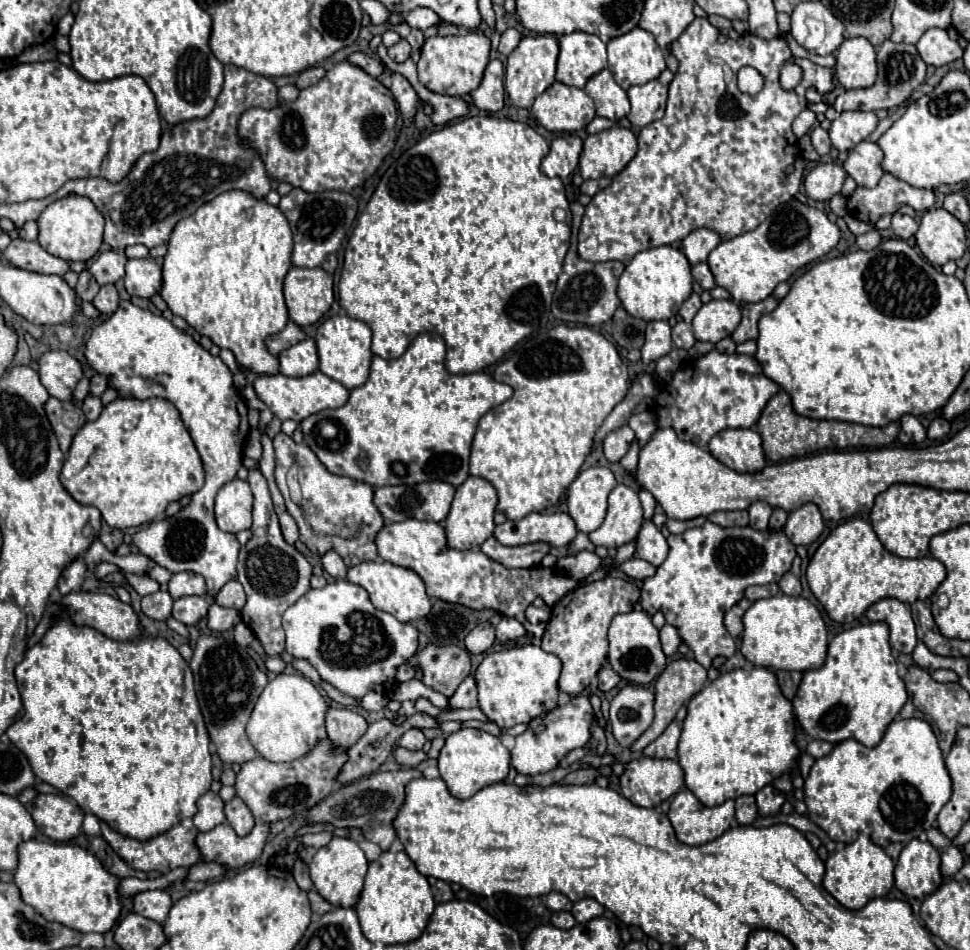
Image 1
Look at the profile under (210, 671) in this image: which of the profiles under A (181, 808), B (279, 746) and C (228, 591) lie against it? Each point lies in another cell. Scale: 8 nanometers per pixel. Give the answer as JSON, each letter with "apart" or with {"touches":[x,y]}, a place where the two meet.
{"A":{"touches":[198,703]},"B":{"touches":[249,718]},"C":"apart"}

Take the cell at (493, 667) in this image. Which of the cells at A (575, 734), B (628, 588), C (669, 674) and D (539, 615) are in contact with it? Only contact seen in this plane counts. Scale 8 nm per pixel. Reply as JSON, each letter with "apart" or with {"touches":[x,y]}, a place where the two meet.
{"A":{"touches":[548,712]},"B":{"touches":[560,662]},"C":"apart","D":"apart"}

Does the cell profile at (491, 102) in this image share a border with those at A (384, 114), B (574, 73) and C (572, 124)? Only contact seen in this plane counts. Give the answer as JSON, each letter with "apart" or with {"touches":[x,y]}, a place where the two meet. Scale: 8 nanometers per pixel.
{"A":"apart","B":"apart","C":"apart"}

